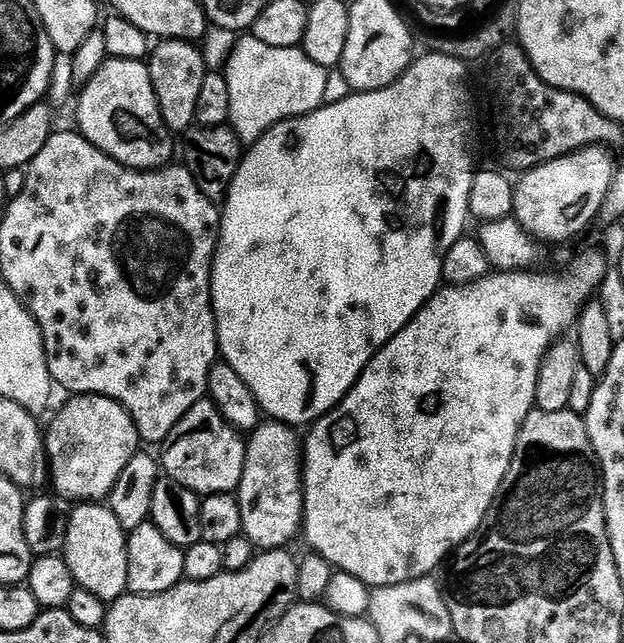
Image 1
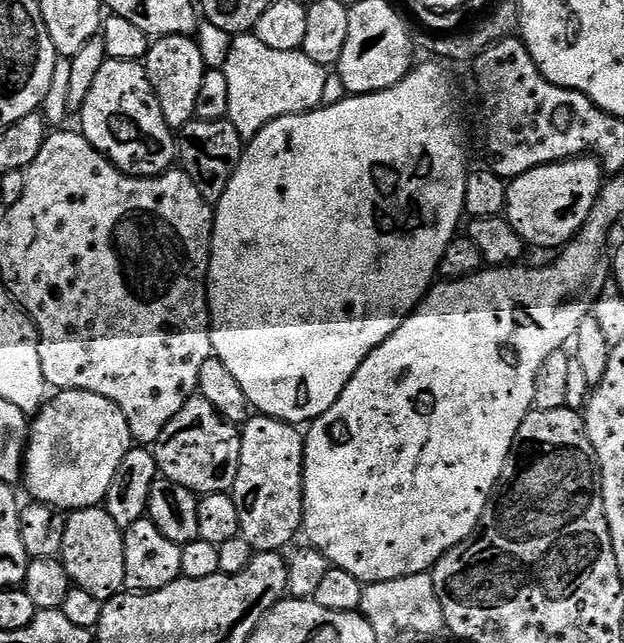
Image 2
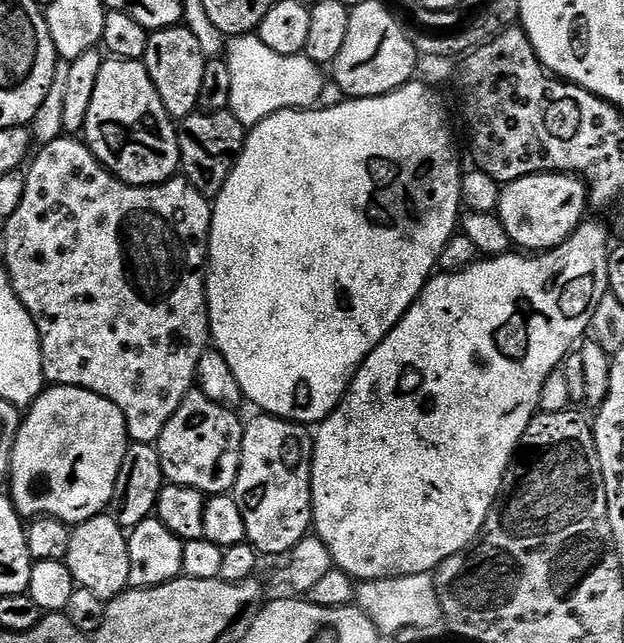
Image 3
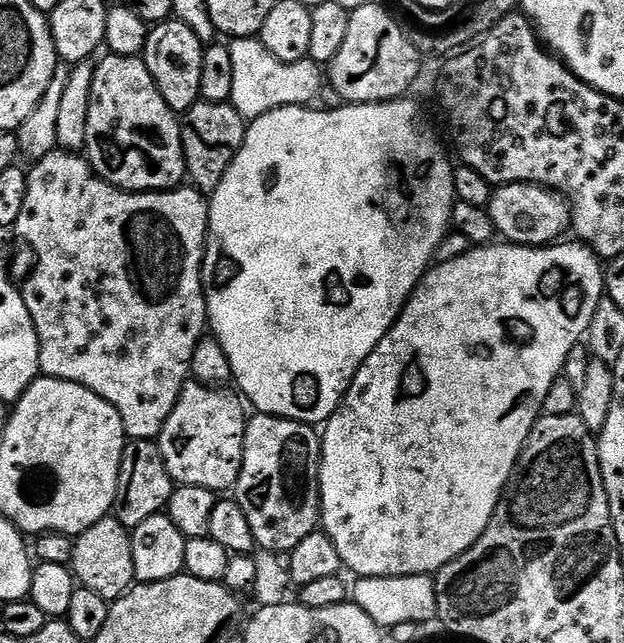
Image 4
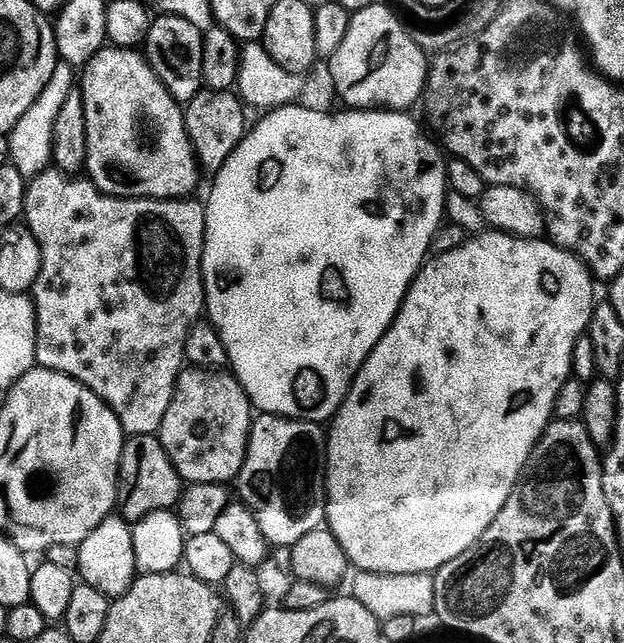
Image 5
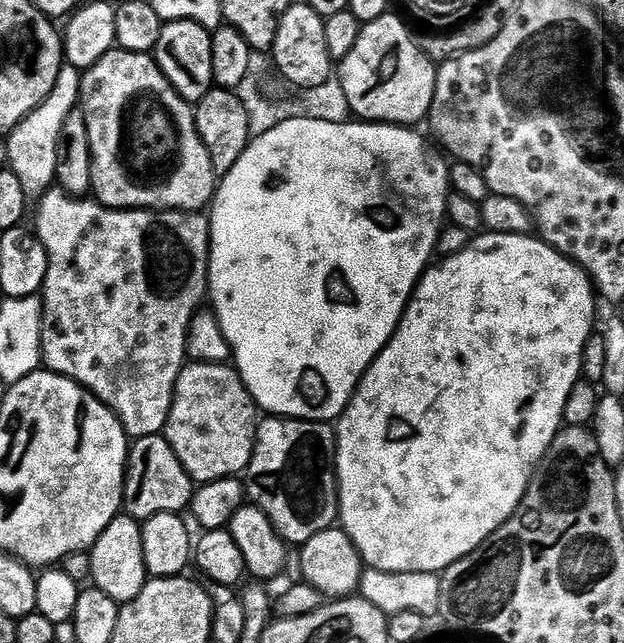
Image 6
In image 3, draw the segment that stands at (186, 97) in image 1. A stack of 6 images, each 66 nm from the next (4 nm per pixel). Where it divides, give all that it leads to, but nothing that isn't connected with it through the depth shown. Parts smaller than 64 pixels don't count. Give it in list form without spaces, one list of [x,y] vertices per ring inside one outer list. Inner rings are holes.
[[[188,27],[158,28],[149,35],[142,62],[173,121],[185,120],[198,108],[198,90],[202,90],[202,70],[206,59],[197,38]]]

